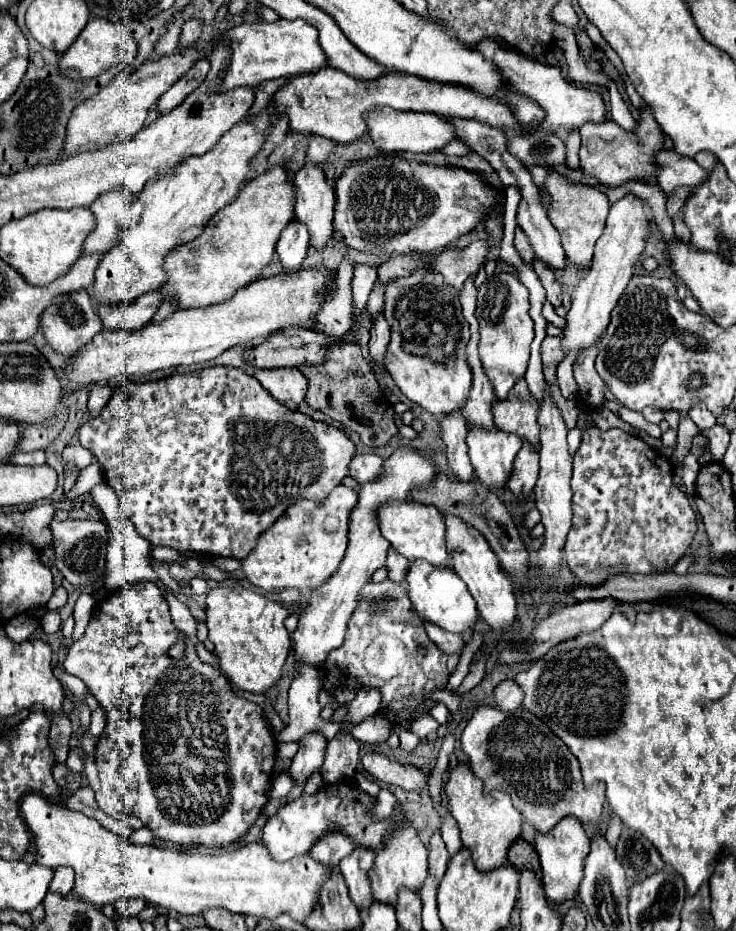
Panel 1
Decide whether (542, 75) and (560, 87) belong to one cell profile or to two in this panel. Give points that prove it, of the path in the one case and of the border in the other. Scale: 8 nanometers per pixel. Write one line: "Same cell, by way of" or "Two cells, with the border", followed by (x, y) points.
Same cell, by way of (559, 86)

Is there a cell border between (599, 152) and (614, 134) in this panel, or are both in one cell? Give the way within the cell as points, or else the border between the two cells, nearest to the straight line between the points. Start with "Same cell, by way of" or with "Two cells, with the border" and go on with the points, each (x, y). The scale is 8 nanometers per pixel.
Same cell, by way of (617, 143)

